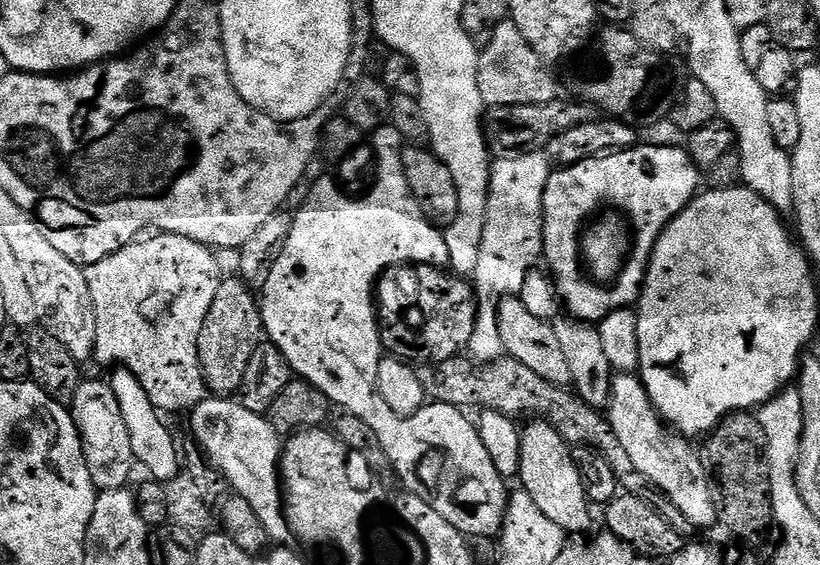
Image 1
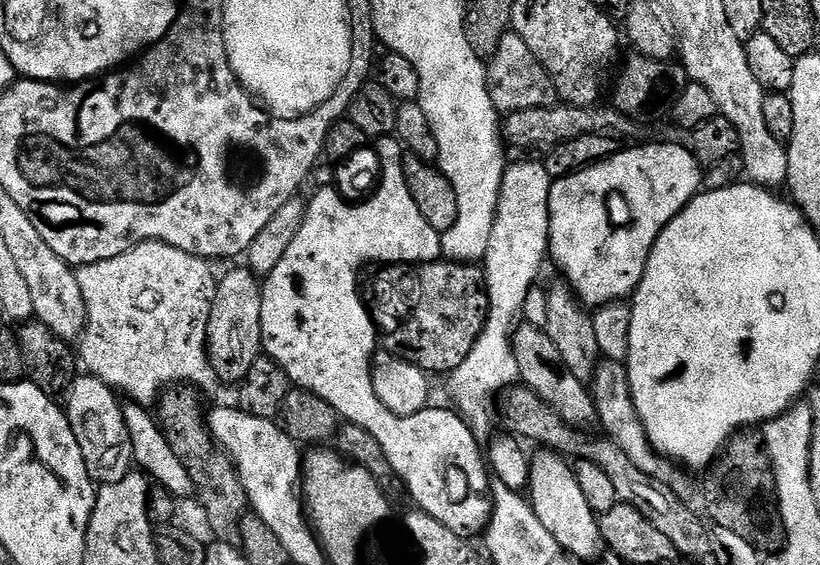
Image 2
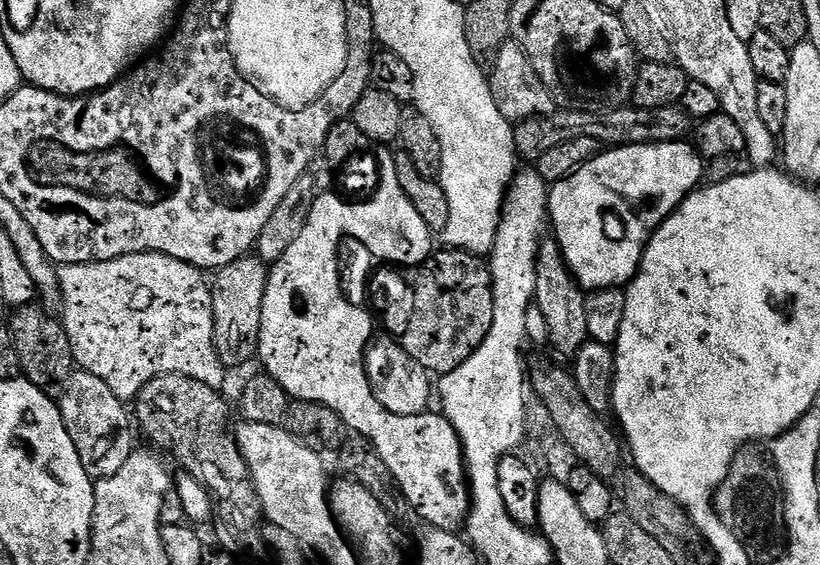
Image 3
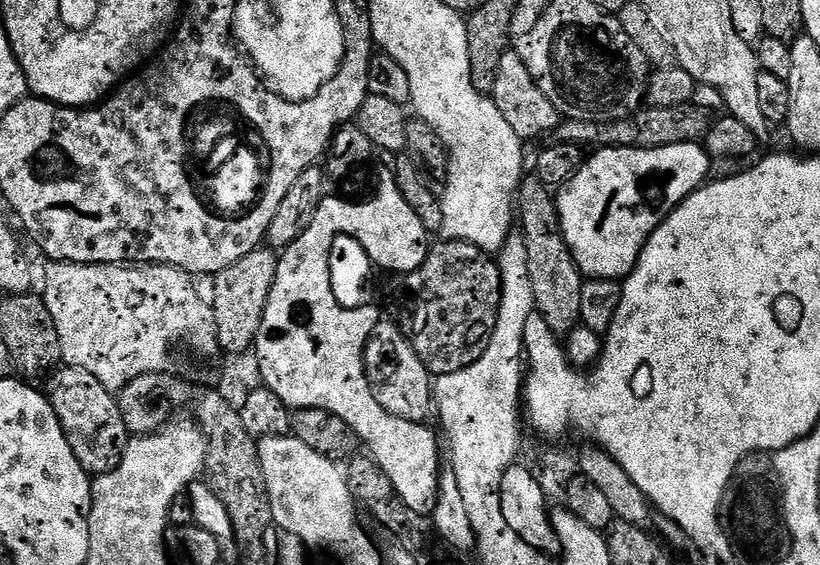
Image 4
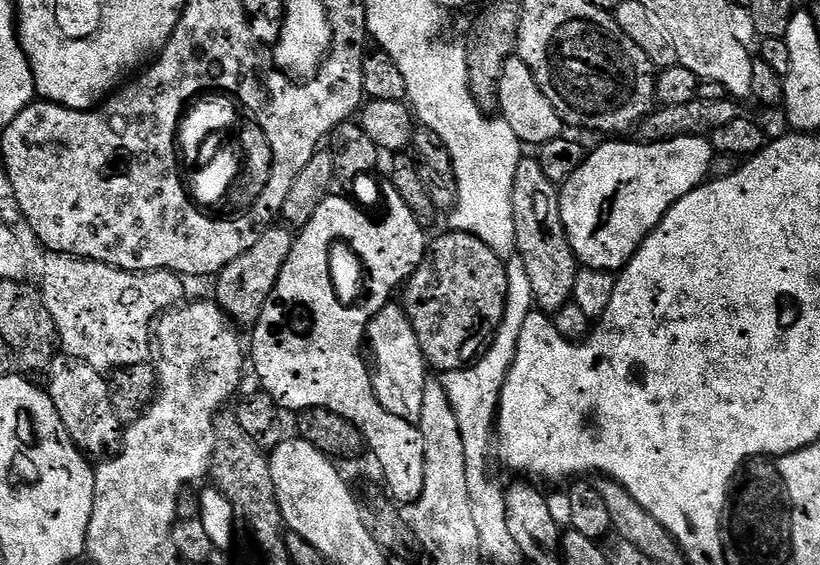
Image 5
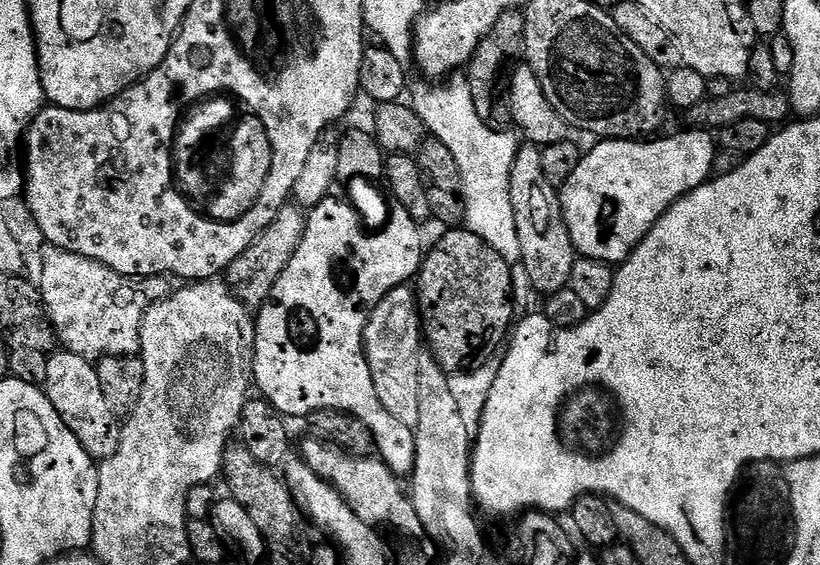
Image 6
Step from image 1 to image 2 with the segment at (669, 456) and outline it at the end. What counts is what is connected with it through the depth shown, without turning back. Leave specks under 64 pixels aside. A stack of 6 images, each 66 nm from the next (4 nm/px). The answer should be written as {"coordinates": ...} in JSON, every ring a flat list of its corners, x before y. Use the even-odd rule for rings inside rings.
{"coordinates":[[601,359,597,364,595,374,590,381,590,391,596,403,596,414,601,431,611,436,612,440,618,442,620,446,630,455,630,460,638,470,650,474,660,483,667,484,675,494,681,498,689,497,690,482,684,476,681,469,677,468,670,460,653,451,652,445,645,434,644,424,637,416,636,407,633,404,632,394,628,388,627,365,619,360]]}

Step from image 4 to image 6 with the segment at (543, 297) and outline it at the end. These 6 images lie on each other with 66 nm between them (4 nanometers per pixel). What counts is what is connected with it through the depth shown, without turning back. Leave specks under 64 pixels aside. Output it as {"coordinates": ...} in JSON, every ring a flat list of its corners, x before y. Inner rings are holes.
{"coordinates":[[525,143,517,147,514,166,510,170,510,206,514,206,514,226,518,230,518,243,522,245,520,255,526,274,530,274,530,282,537,293,551,294,561,292,568,287,570,270,574,270,574,262,578,253,570,238,570,230,564,221,564,211,560,205,560,193,557,185,546,182,546,173,542,170,542,154,537,145]]}

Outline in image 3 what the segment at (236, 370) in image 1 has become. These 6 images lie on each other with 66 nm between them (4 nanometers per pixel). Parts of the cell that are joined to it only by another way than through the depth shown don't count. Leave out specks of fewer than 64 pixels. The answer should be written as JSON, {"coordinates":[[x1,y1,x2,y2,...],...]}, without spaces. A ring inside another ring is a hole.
{"coordinates":[[249,254,230,262,230,266,219,269,215,273,216,281,211,281,212,309,214,310,214,346,218,350,218,358,225,369,232,370,239,364,255,357,260,351,260,331,262,330,262,302,268,285,269,265,265,264,259,256]]}

